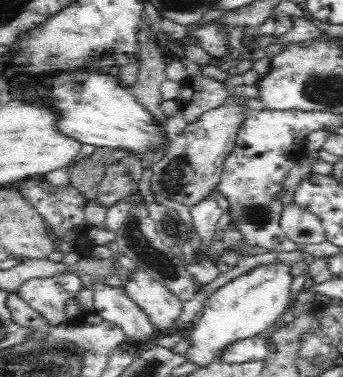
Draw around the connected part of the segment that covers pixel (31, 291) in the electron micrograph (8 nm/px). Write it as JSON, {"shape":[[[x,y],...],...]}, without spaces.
{"shape":[[[66,273],[28,279],[16,294],[48,324],[48,327],[60,327],[74,325],[66,313],[66,304],[68,299],[75,298],[83,288],[78,276]]]}

